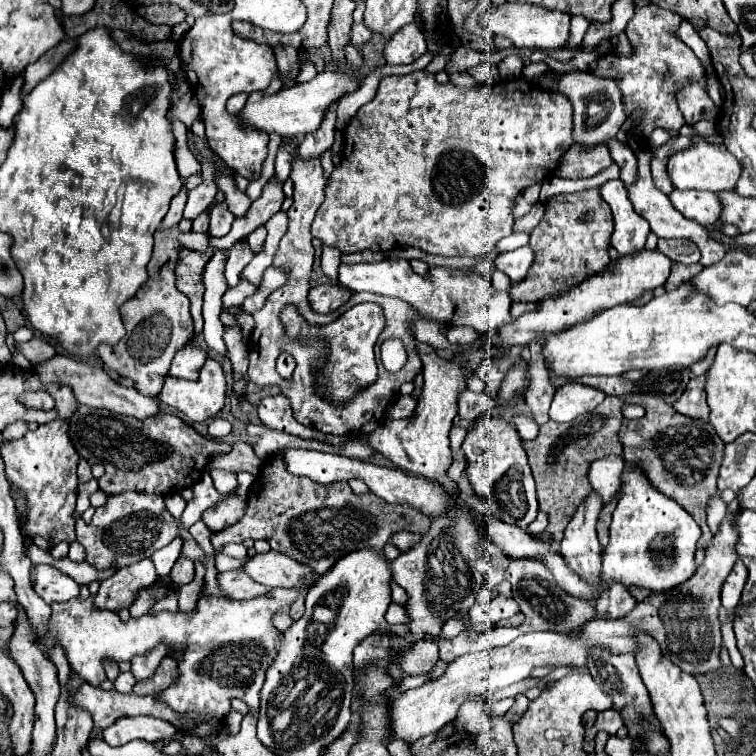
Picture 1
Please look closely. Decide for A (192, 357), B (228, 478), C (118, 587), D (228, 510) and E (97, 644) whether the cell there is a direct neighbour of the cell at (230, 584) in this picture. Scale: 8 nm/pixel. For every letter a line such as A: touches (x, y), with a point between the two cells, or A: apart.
A: apart
B: apart
C: apart
D: apart
E: touches (253, 598)

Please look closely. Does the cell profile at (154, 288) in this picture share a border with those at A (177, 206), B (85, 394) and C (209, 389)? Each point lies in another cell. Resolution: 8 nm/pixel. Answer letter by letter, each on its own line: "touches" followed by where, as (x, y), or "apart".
A: touches (169, 228)
B: touches (143, 394)
C: touches (161, 384)

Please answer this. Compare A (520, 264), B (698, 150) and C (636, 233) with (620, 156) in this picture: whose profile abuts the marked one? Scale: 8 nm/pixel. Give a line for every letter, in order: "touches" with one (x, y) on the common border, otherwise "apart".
A: apart
B: apart
C: touches (623, 184)

